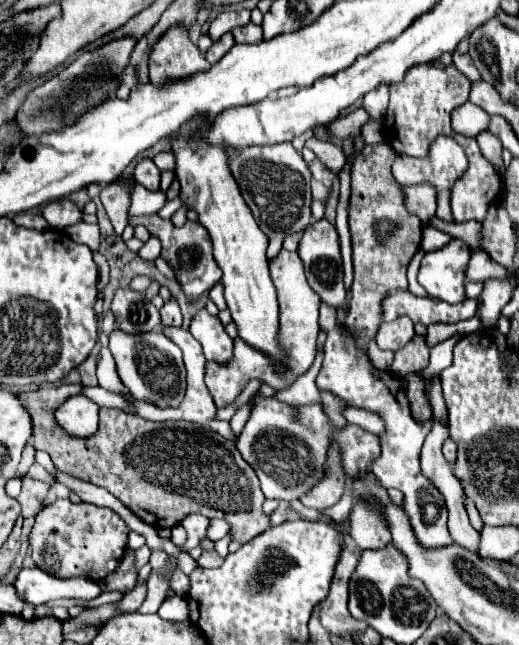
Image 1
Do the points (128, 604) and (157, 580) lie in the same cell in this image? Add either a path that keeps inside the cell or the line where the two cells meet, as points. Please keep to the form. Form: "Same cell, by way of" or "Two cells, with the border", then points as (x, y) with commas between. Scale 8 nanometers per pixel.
Two cells, with the border (138, 612), (138, 609), (142, 606), (142, 603), (144, 603), (147, 597), (147, 583)

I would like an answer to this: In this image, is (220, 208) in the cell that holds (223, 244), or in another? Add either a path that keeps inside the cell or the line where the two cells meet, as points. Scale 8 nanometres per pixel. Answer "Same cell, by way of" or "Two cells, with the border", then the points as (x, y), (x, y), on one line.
Same cell, by way of (214, 226)

